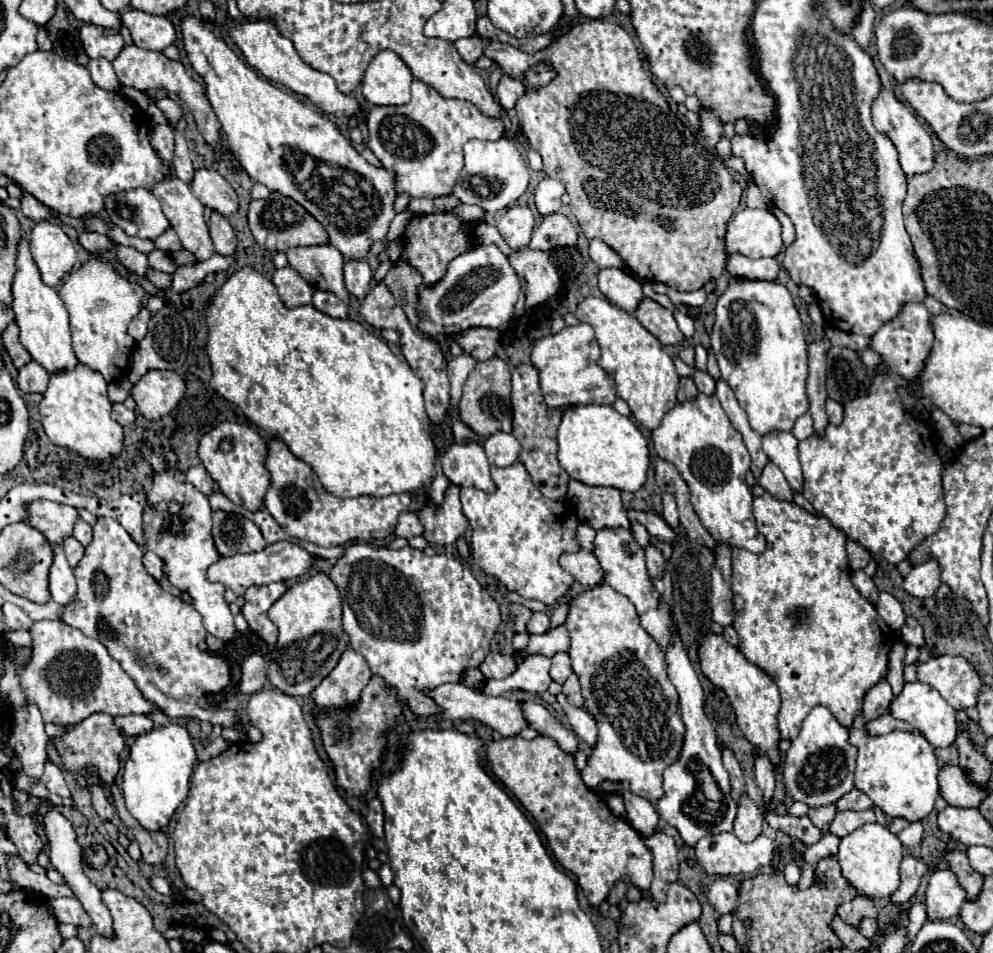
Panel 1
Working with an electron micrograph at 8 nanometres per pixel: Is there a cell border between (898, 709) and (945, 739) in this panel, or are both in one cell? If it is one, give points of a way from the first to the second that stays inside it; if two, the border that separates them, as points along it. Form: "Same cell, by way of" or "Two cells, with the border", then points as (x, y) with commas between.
Same cell, by way of (926, 711)

